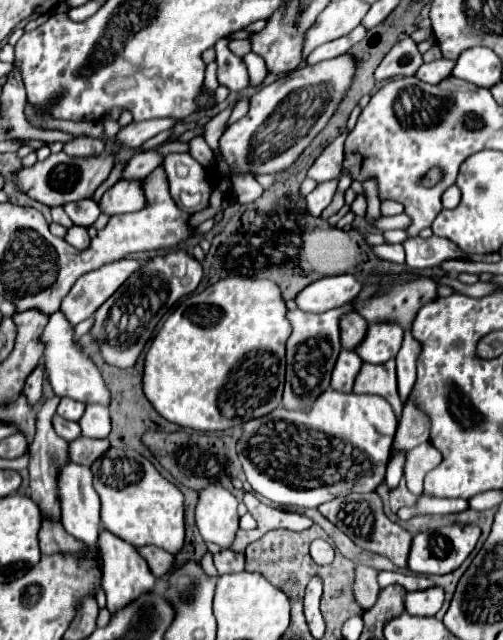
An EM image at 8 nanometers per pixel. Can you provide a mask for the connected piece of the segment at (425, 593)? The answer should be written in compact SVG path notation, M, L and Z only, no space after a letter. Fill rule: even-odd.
M427 588L405 596L405 610L417 616L435 616L443 606L443 588Z

